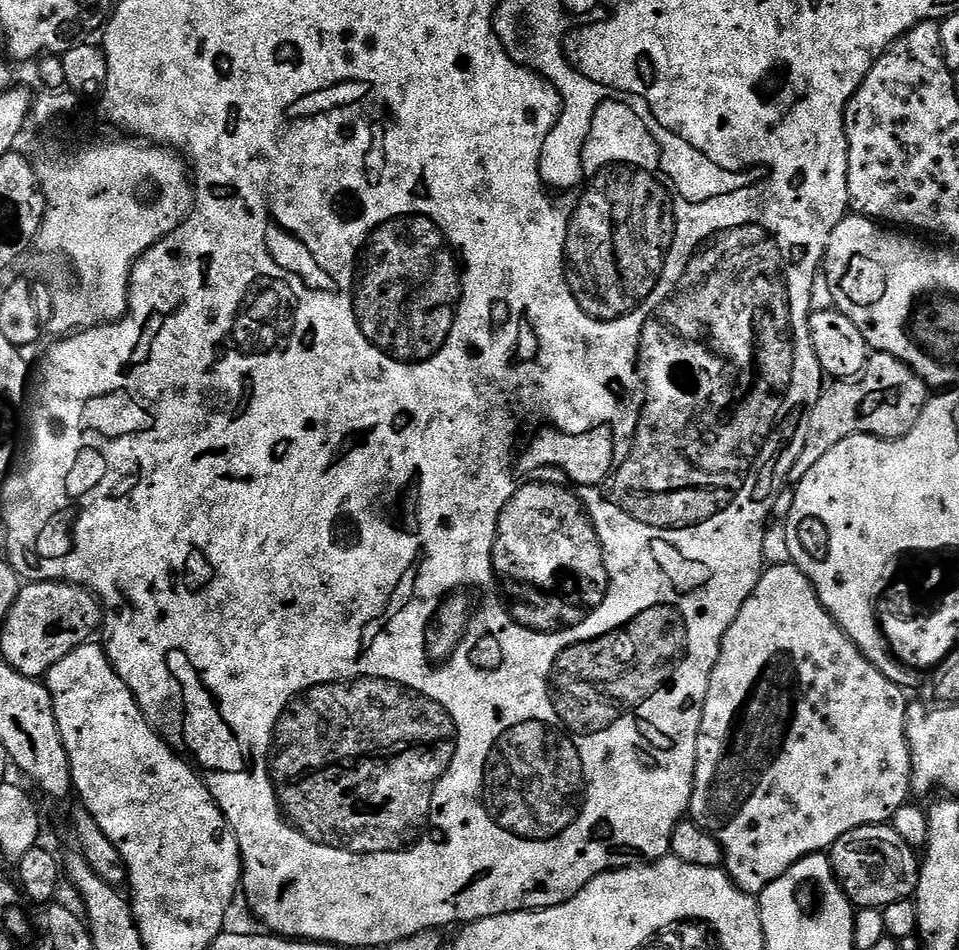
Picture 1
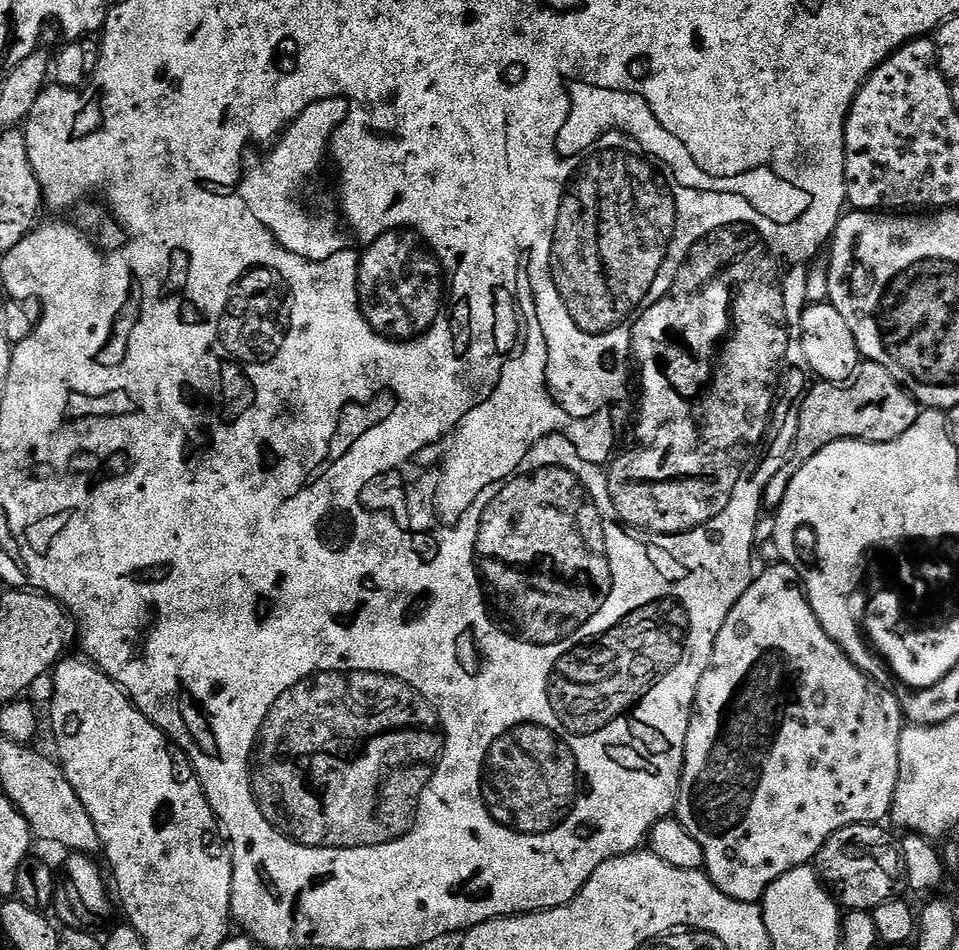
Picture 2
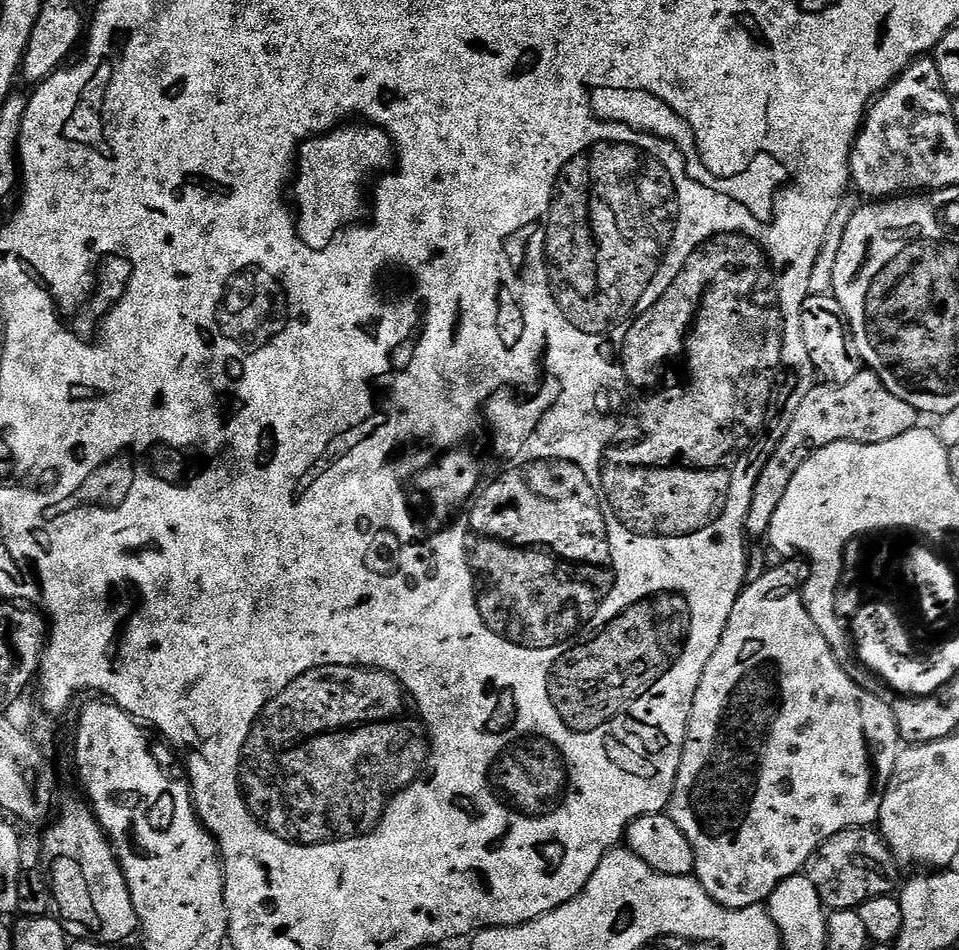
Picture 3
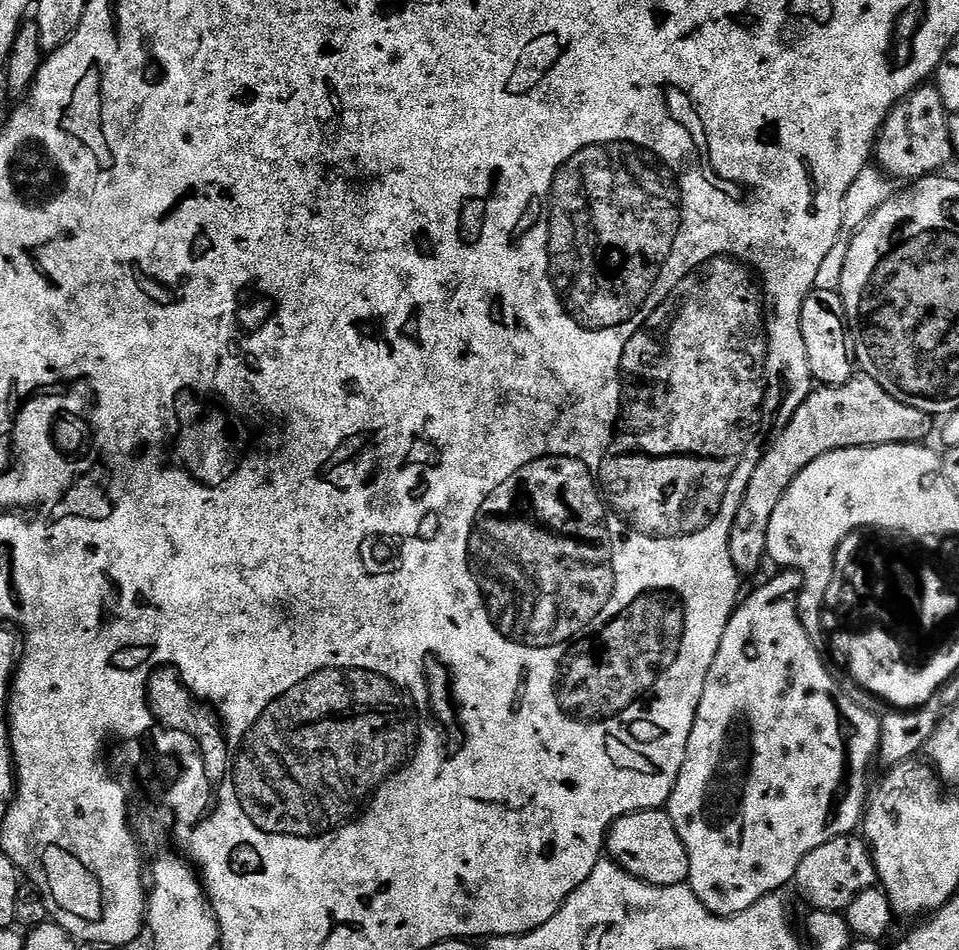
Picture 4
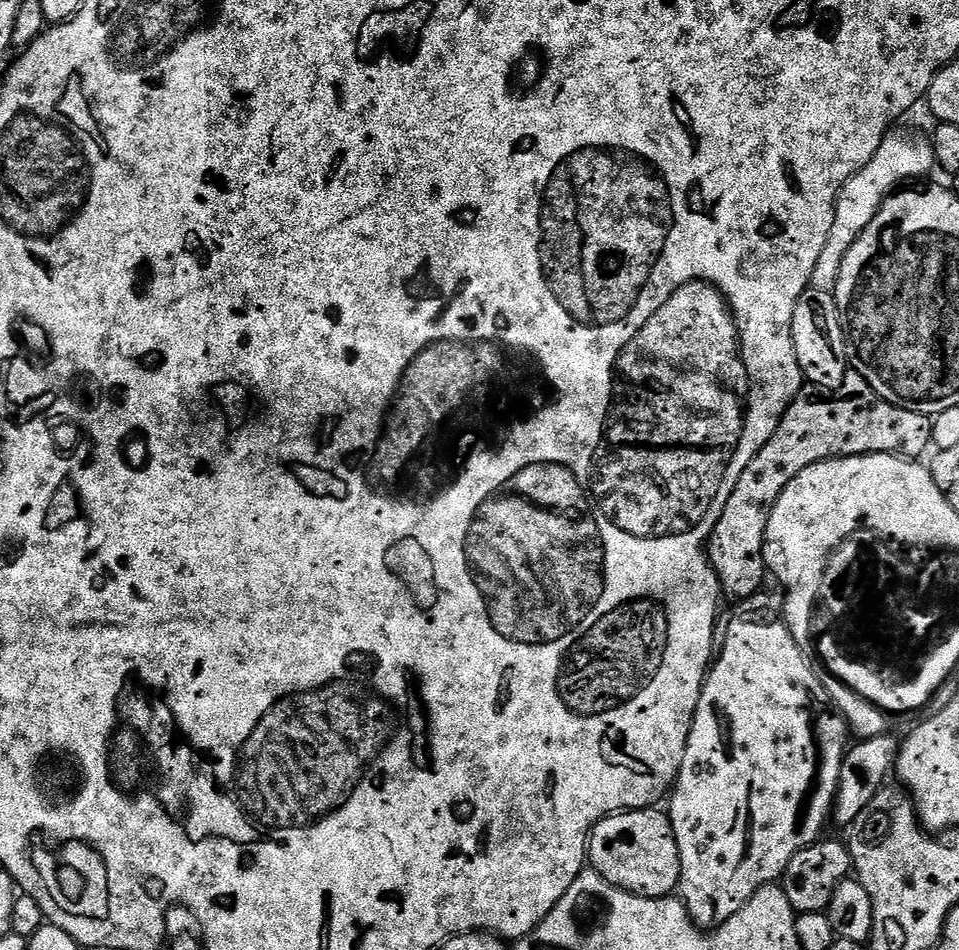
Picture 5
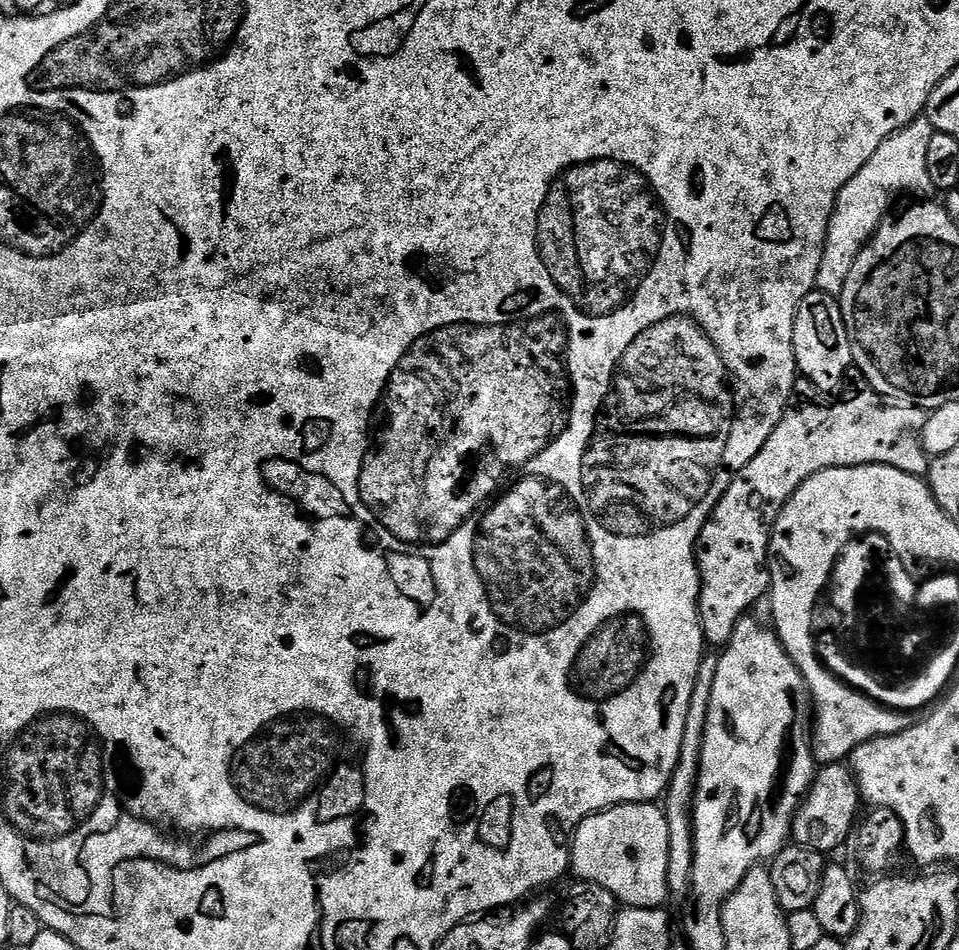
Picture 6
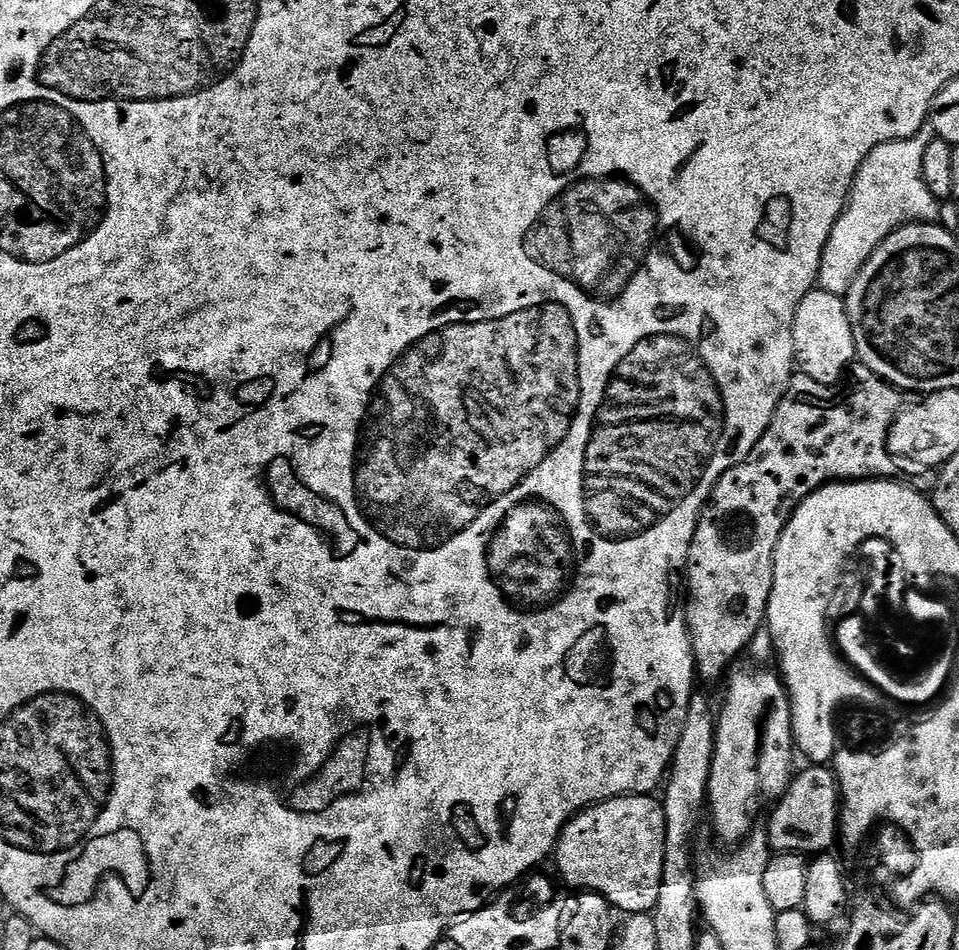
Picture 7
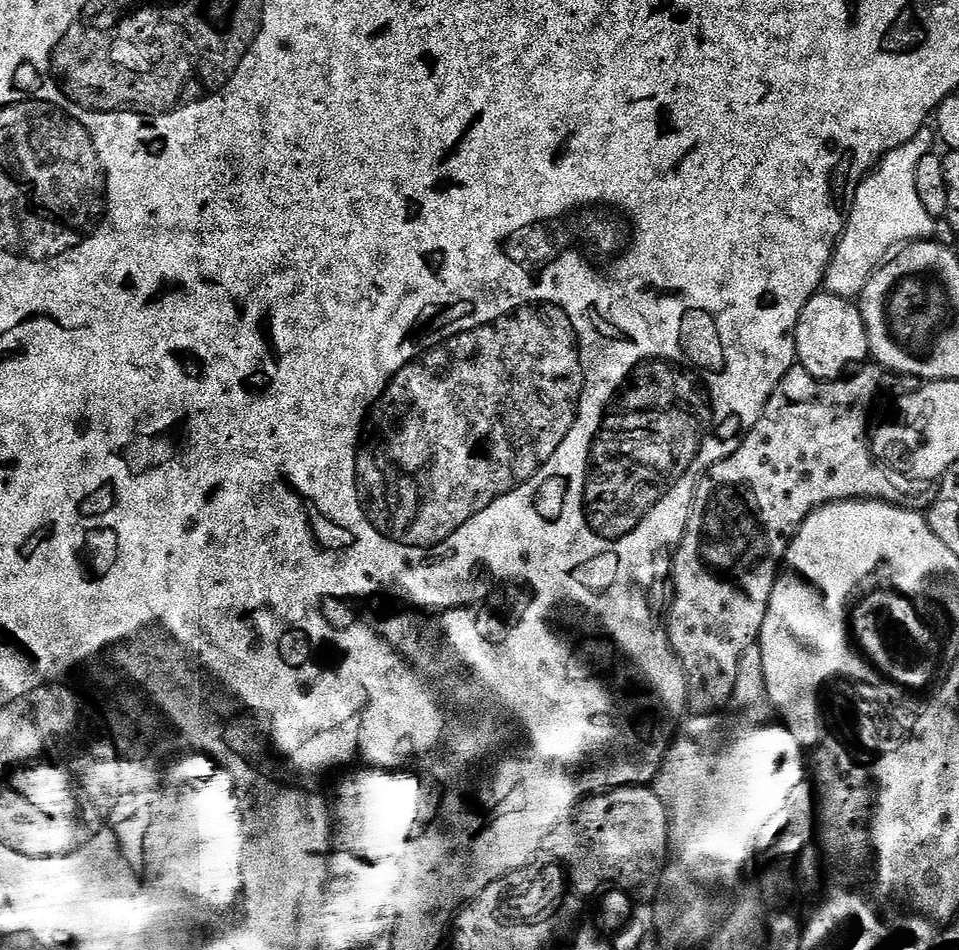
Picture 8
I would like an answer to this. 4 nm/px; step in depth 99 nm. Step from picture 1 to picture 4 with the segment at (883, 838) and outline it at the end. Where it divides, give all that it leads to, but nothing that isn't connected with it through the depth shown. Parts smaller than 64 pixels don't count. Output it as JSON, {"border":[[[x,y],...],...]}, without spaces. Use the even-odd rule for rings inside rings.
{"border":[[[849,834],[822,842],[818,850],[810,850],[810,854],[798,862],[794,889],[808,903],[809,909],[843,912],[862,890],[877,887],[877,884],[871,848],[859,835]]]}

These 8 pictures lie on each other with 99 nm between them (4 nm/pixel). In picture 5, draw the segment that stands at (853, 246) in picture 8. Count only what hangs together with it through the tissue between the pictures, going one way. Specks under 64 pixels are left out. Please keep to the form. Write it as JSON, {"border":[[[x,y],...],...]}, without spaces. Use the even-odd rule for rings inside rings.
{"border":[[[889,131],[882,146],[878,146],[874,158],[870,158],[870,162],[866,162],[866,166],[862,166],[862,170],[858,170],[858,174],[854,174],[854,178],[850,178],[842,186],[836,199],[834,226],[830,226],[830,238],[814,266],[811,287],[835,293],[838,274],[842,270],[842,262],[850,246],[854,246],[866,226],[874,222],[884,201],[903,185],[900,184],[903,180],[919,181],[916,180],[919,176],[924,176],[931,168],[937,167],[932,142],[927,135],[916,136],[912,140],[910,133],[896,131]]]}

